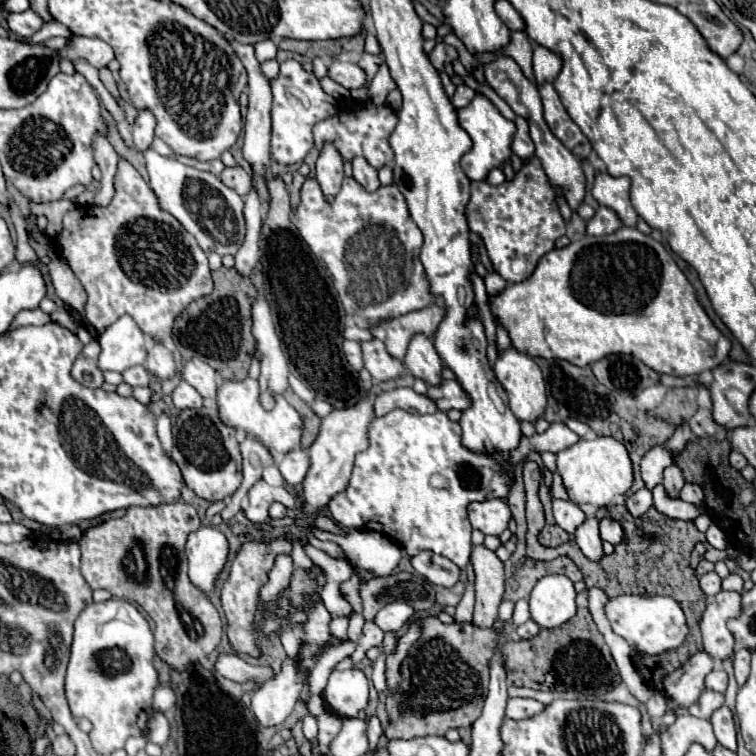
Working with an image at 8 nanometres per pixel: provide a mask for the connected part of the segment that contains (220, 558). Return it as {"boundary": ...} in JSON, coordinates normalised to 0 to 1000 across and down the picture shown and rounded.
{"boundary":[[[265,694],[246,716],[246,734],[251,742],[251,769],[267,782],[278,784],[283,769],[302,737],[302,716],[294,702],[278,694]]]}

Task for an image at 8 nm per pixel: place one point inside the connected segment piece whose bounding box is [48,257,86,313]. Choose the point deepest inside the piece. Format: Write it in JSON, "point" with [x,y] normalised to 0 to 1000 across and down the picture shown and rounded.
{"point":[90,381]}

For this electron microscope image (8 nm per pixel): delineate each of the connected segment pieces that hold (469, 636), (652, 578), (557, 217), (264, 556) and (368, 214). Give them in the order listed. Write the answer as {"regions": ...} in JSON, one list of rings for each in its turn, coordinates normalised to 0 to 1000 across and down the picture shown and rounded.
{"regions":[[[[579,816],[561,819],[556,832],[556,845],[532,874],[529,922],[511,919],[513,962],[508,972],[513,978],[590,972],[593,964],[622,962],[638,943],[648,898],[648,872],[659,853],[656,835],[603,821],[587,827]]],[[[812,668],[794,676],[791,684],[810,684],[825,697],[825,716],[815,721],[815,729],[794,742],[780,742],[770,734],[767,724],[759,716],[746,718],[738,726],[730,726],[738,734],[751,734],[772,761],[772,771],[778,776],[794,776],[804,790],[815,790],[823,784],[844,784],[844,787],[886,787],[892,790],[902,808],[910,813],[913,835],[923,835],[929,811],[934,806],[934,790],[923,774],[918,755],[913,753],[913,731],[931,708],[921,700],[915,689],[897,689],[870,679],[865,671],[854,676],[849,687],[839,687],[828,671]]],[[[709,208],[690,218],[680,237],[664,245],[624,242],[622,266],[616,271],[619,298],[643,324],[653,358],[672,374],[688,374],[706,361],[717,337],[733,329],[733,319],[749,308],[749,298],[733,269],[733,255],[717,218]]],[[[381,705],[373,710],[362,710],[354,716],[328,716],[320,718],[315,726],[312,739],[307,742],[307,753],[302,761],[302,769],[294,774],[291,795],[294,808],[299,813],[299,840],[307,853],[307,861],[315,866],[331,866],[344,869],[347,861],[341,856],[341,832],[339,832],[339,816],[344,811],[344,776],[354,769],[354,755],[362,750],[362,739],[373,731],[386,731],[386,716]]],[[[407,234],[386,295],[413,335],[431,348],[458,414],[476,435],[492,435],[505,425],[577,401],[553,343],[558,308],[542,290],[537,266],[524,245],[487,255],[466,234],[455,234],[444,263],[431,269],[418,237]]]]}

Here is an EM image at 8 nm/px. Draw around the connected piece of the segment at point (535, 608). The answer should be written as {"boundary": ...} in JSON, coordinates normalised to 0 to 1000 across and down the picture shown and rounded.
{"boundary":[[[749,761],[717,763],[701,784],[701,816],[717,829],[730,832],[762,813],[759,771]]]}

